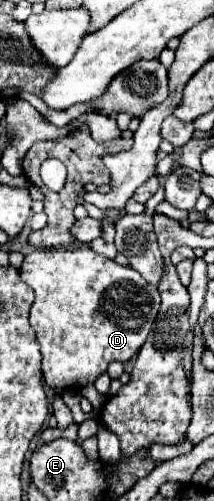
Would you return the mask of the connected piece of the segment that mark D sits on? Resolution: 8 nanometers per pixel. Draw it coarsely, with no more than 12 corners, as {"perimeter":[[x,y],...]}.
{"perimeter":[[92,251],[22,281],[44,381],[80,389],[144,345],[160,293]]}

